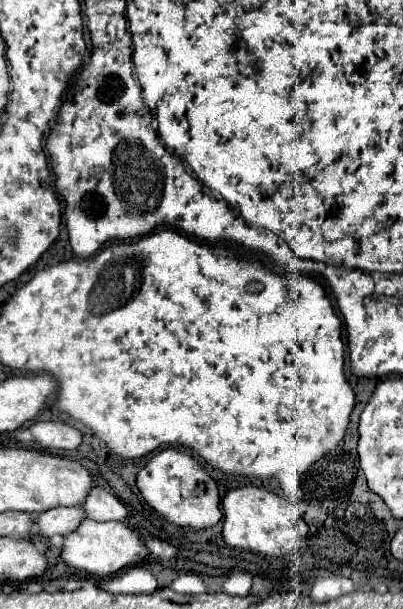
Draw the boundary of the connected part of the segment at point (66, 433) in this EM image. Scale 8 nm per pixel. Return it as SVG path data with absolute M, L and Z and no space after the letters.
M60 421L34 423L30 427L30 433L46 451L56 451L56 449L72 451L82 443L82 433L76 427L68 423L60 423Z

